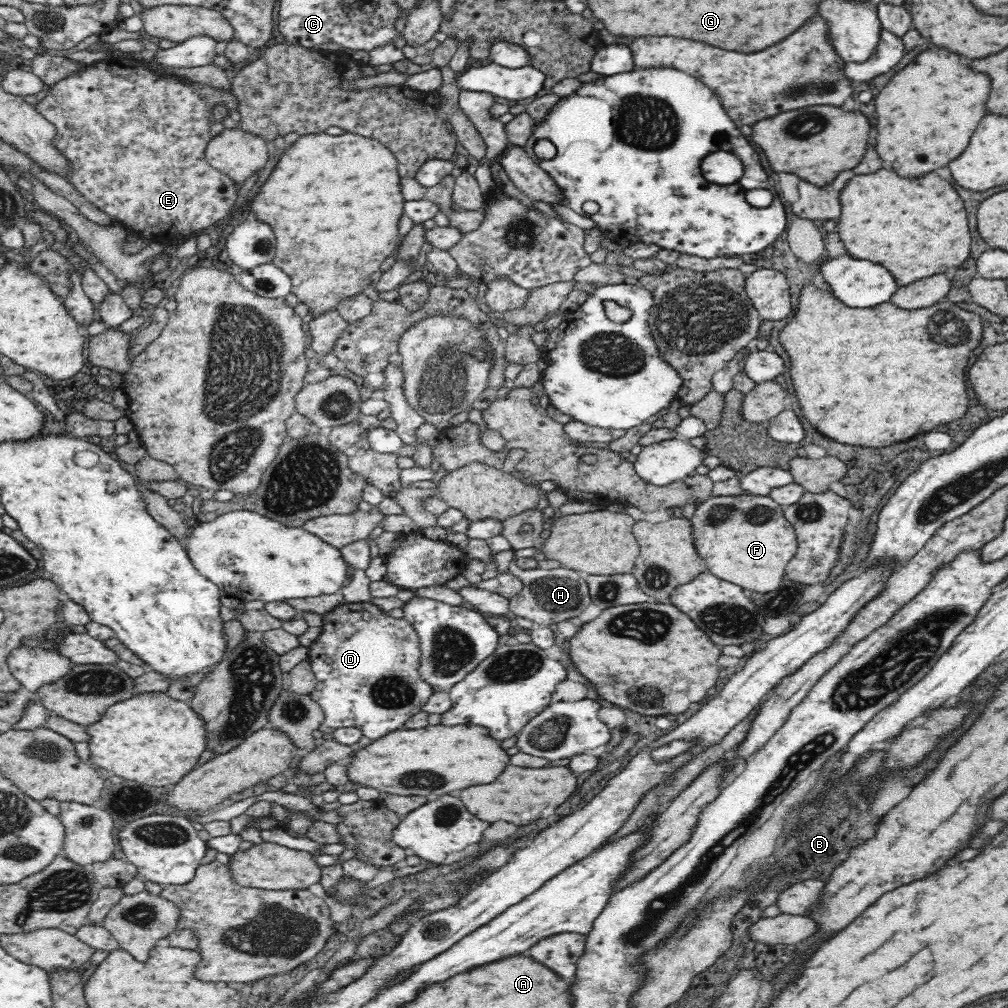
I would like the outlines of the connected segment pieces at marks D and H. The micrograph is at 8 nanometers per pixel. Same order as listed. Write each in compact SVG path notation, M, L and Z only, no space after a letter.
M368 601L346 602L327 612L323 616L319 637L308 645L308 659L317 682L310 695L324 711L324 720L318 730L331 733L338 728L354 727L360 729L364 736L376 740L388 732L404 729L404 722L422 711L424 702L435 691L420 675L420 645L418 633L411 622L390 617Z
M513 560L506 572L518 576L523 584L522 590L510 598L509 610L514 616L522 616L522 618L531 620L535 627L547 627L549 624L573 619L582 614L593 603L587 580L580 571L566 567L552 568L552 570L544 570L538 567L522 569Z

